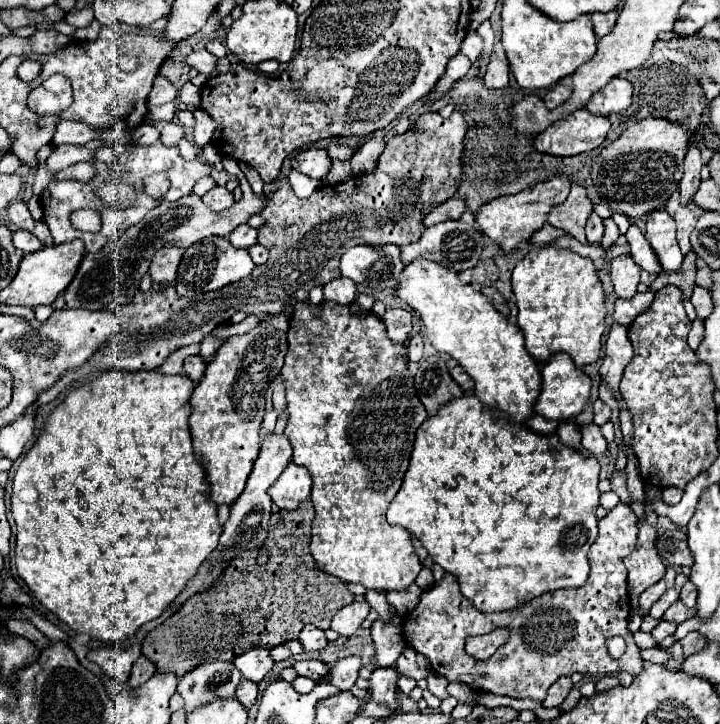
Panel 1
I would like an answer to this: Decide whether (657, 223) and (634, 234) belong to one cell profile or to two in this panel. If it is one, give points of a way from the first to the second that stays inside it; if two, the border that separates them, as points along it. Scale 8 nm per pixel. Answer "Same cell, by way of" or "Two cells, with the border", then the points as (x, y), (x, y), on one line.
Two cells, with the border (644, 234), (646, 241), (648, 241), (649, 246), (652, 248), (653, 256), (655, 256), (655, 258), (657, 259), (657, 264), (660, 264), (661, 272)

